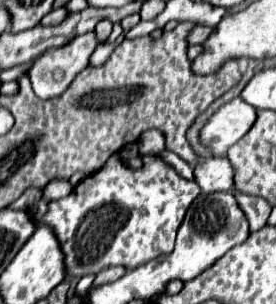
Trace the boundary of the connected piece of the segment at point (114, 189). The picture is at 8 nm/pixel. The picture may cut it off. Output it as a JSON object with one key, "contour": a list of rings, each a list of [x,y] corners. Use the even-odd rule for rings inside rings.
{"contour":[[[112,155],[106,161],[106,171],[96,171],[86,177],[68,197],[50,201],[48,213],[40,221],[50,223],[58,239],[62,239],[68,275],[96,275],[114,265],[130,271],[170,253],[186,209],[200,193],[196,181],[186,181],[154,155],[142,157],[142,169],[122,167],[118,159],[120,155]]]}

